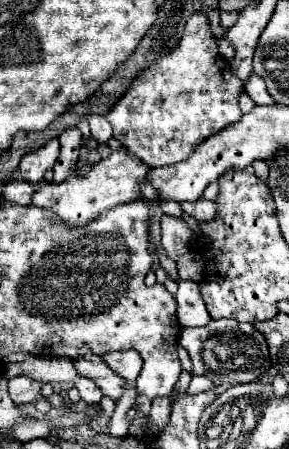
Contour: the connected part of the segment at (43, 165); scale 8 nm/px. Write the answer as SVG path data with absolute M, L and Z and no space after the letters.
M51 139L43 147L39 147L37 151L25 153L23 159L21 159L19 171L21 171L21 175L23 175L25 181L39 183L43 179L45 171L53 169L57 157L59 157L59 141Z

